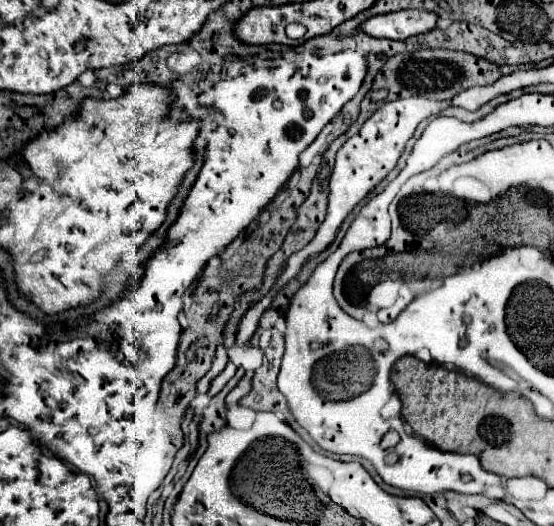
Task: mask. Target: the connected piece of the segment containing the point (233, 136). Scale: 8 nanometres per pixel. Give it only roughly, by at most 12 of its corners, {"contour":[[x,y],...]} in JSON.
{"contour":[[362,54],[254,70],[220,110],[144,280],[94,320],[134,336],[140,400],[174,368],[184,292],[360,90]]}

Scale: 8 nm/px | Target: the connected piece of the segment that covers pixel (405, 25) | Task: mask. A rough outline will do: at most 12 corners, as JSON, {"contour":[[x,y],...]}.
{"contour":[[400,10],[366,20],[376,38],[406,40],[436,28],[438,14]]}

